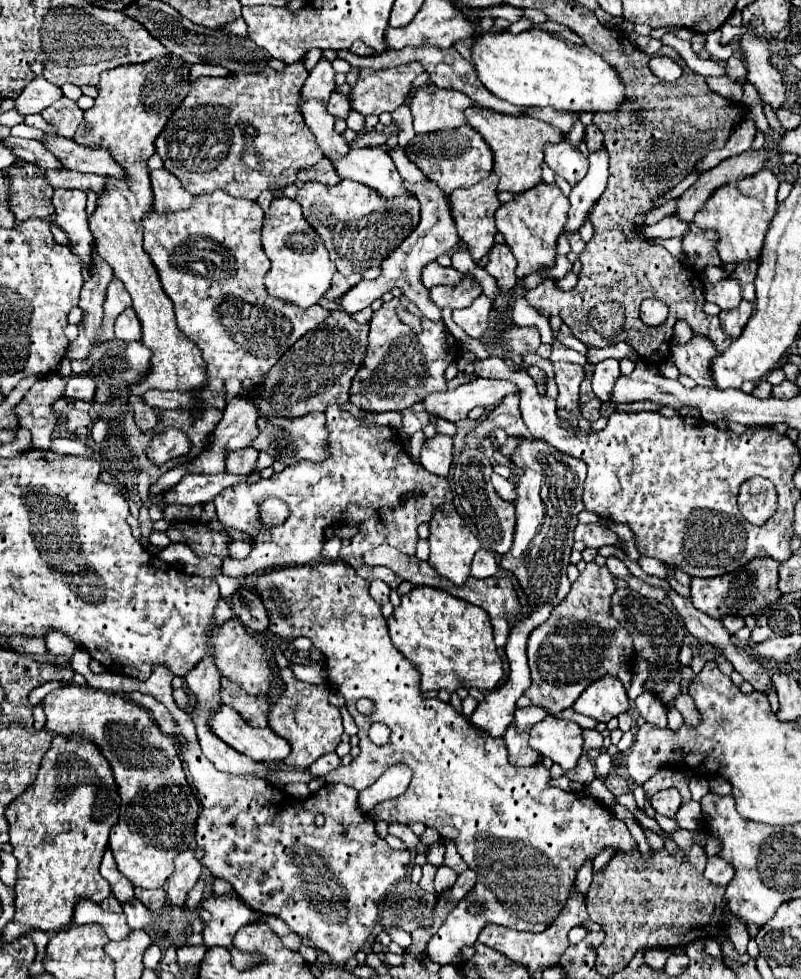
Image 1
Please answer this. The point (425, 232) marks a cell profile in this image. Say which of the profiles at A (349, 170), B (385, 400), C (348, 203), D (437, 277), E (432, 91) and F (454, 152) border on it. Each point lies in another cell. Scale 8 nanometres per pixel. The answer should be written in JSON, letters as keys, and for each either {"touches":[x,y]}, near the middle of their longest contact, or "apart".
{"A":{"touches":[409,189]},"B":{"touches":[431,320]},"C":{"touches":[408,234]},"D":{"touches":[421,274]},"E":"apart","F":{"touches":[438,187]}}

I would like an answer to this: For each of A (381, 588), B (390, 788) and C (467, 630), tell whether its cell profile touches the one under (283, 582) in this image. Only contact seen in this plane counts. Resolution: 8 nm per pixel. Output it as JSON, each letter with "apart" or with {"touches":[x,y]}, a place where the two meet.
{"A":{"touches":[371,595]},"B":{"touches":[384,773]},"C":{"touches":[404,656]}}

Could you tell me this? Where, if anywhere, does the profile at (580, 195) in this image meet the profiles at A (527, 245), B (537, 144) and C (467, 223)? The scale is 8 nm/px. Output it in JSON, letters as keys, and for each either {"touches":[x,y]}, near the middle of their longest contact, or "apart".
{"A":{"touches":[563,225]},"B":"apart","C":"apart"}

